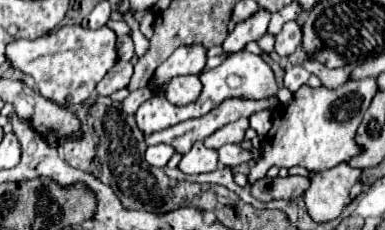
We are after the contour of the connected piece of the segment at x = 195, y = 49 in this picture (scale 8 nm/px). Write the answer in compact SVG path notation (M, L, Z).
M184 45L178 47L154 73L150 87L152 93L162 93L162 85L180 75L196 75L206 65L206 49L202 45Z

